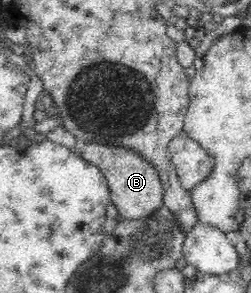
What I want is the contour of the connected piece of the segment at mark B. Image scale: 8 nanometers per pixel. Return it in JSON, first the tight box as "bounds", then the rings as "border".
{"bounds":[79,142,164,219],"border":[[[92,142],[87,143],[79,155],[104,174],[111,193],[110,199],[121,219],[140,219],[164,204],[164,188],[159,173],[133,149]]]}

